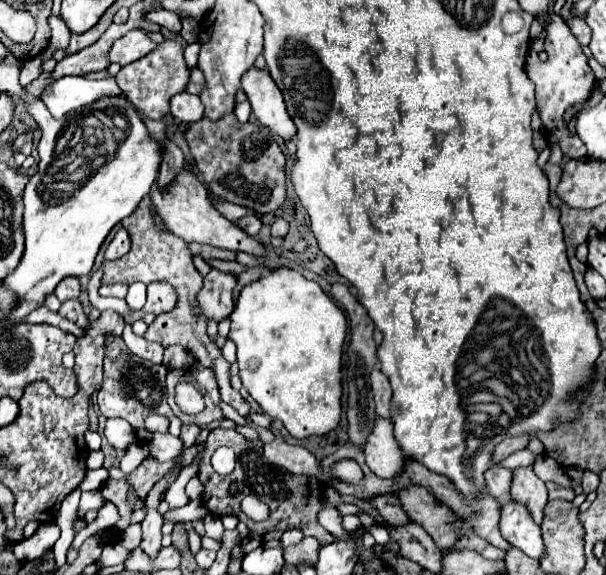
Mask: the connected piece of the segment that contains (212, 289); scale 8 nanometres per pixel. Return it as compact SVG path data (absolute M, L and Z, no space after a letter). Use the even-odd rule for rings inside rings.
M211 269L209 275L203 281L203 289L197 297L201 313L207 319L221 321L229 317L233 311L233 289L237 285L237 279L229 273L221 273L217 269Z

